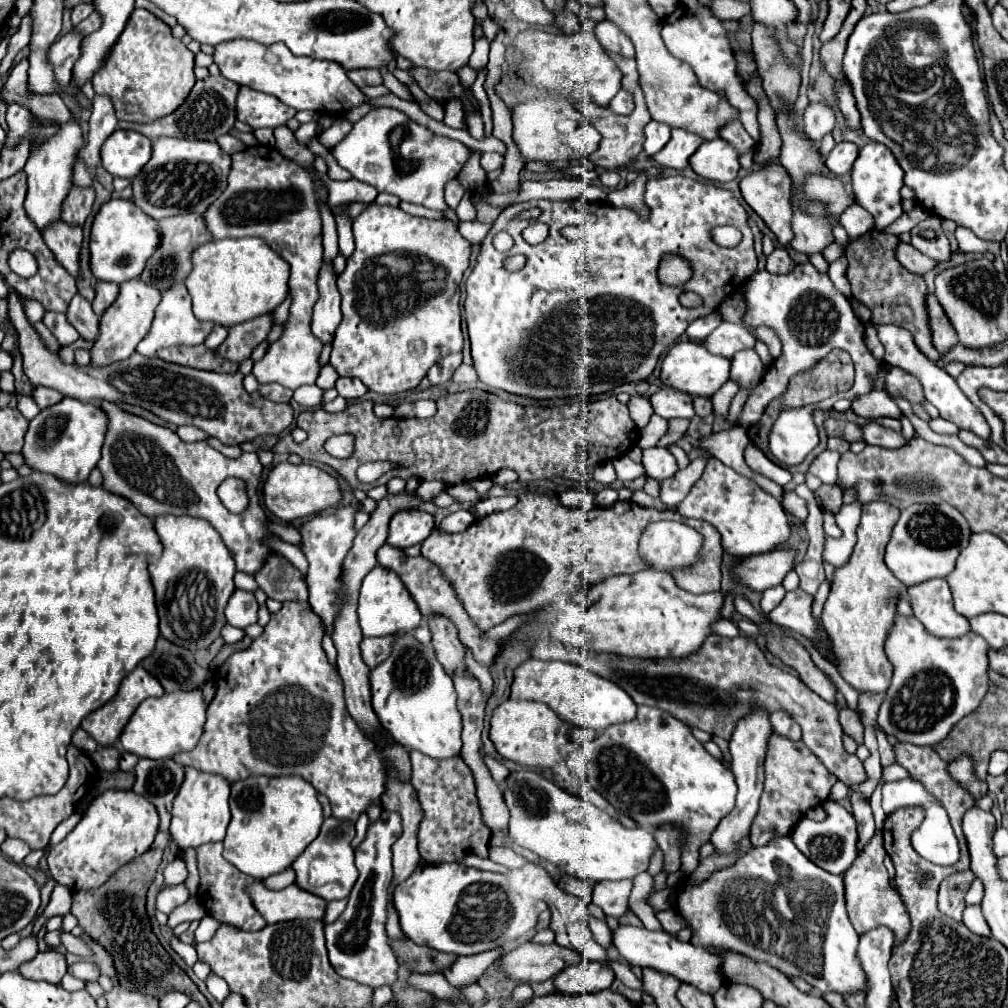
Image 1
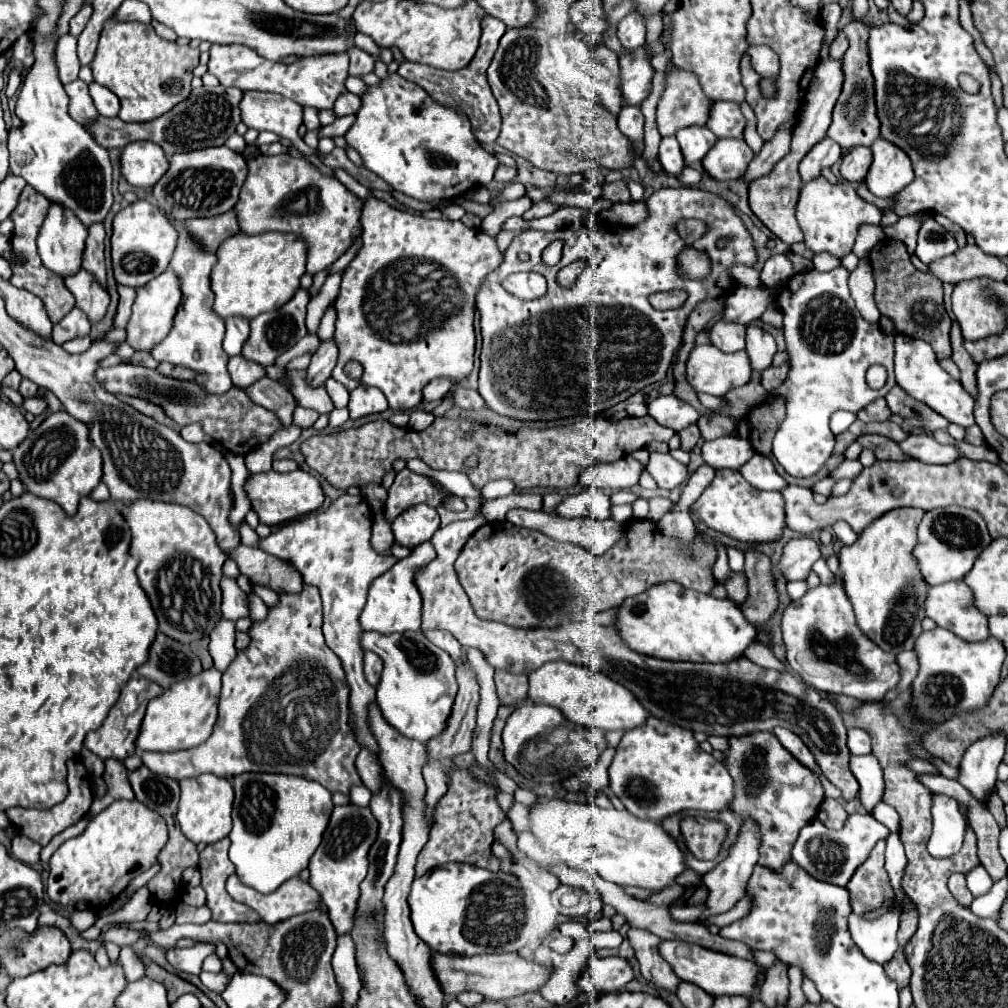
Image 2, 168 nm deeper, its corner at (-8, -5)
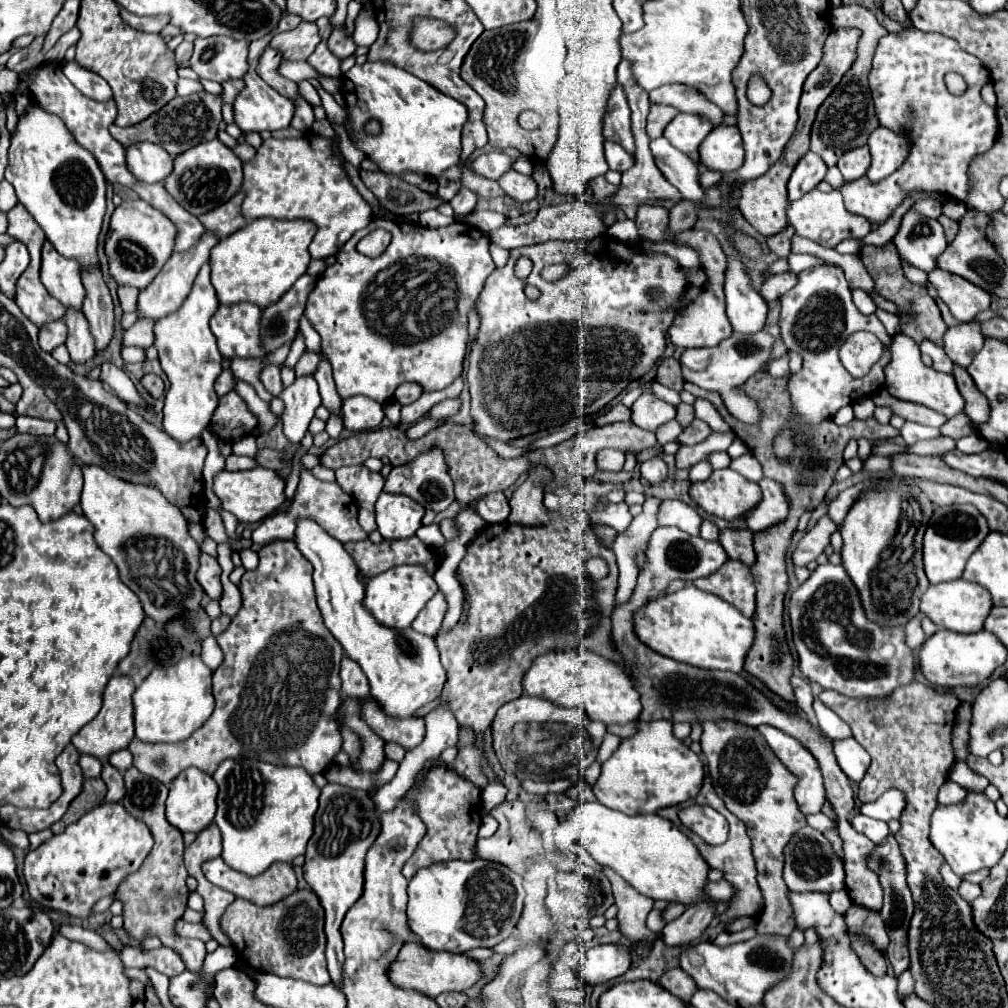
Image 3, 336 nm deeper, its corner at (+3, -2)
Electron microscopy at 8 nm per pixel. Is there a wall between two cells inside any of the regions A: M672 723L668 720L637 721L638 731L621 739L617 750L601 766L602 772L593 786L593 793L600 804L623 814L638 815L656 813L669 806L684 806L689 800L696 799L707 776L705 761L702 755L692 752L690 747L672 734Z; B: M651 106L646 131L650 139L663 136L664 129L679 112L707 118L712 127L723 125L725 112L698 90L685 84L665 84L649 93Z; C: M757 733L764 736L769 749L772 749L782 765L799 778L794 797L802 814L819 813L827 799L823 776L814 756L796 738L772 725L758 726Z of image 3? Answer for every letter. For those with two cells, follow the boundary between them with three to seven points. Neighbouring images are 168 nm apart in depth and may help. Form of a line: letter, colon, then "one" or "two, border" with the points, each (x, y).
A: one
B: two, border (651, 104), (664, 103), (675, 107), (679, 111)
C: one

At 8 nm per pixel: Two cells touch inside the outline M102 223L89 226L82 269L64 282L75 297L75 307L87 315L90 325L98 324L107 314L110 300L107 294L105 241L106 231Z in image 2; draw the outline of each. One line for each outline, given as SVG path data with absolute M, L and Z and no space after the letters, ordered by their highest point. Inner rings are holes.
M102 223L89 226L84 255L82 257L82 269L91 273L97 283L104 290L107 289L106 263L105 263L105 241L106 231Z
M80 269L76 275L65 280L67 290L75 297L75 307L87 315L90 325L98 324L107 314L110 300L107 291L99 286L97 280L86 269Z

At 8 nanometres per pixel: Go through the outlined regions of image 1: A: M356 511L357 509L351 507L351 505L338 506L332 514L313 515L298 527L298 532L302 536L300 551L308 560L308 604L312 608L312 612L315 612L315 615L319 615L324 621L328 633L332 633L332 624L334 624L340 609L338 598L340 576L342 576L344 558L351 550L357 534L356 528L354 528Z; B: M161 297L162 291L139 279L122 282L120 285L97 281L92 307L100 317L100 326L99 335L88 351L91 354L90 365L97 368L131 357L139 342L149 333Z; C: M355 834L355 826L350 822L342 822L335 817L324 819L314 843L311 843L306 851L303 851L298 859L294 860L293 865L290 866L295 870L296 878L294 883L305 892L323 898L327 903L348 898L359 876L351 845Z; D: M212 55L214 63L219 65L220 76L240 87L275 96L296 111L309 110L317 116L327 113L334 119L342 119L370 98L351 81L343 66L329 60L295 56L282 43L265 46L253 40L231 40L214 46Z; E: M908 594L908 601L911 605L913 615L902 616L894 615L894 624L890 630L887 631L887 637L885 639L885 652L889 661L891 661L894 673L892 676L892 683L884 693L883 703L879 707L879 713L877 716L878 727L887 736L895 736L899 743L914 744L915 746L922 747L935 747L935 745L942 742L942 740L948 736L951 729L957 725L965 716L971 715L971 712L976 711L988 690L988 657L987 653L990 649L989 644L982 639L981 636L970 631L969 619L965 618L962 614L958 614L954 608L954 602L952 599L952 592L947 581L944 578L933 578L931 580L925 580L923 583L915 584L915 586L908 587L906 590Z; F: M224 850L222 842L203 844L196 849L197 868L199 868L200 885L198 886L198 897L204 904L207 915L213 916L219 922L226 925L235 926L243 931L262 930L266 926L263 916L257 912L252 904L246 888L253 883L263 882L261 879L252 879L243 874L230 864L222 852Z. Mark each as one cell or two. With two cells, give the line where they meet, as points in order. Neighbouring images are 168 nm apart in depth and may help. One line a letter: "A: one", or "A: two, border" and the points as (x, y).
A: one
B: two, border (119, 285), (118, 294), (114, 301), (99, 316)
C: one
D: one
E: two, border (913, 614), (935, 636), (958, 637), (969, 631)
F: one

